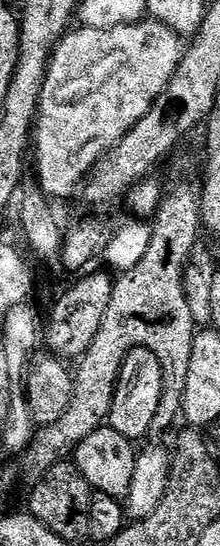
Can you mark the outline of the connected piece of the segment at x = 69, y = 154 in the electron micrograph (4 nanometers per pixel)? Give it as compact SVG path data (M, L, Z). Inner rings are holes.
M142 19L135 25L120 25L110 29L86 29L77 27L61 38L37 104L35 120L35 149L37 145L37 174L35 180L45 196L50 199L69 197L78 192L85 177L93 170L93 164L119 141L159 99L159 95L171 83L181 62L182 38L166 27L165 22Z

